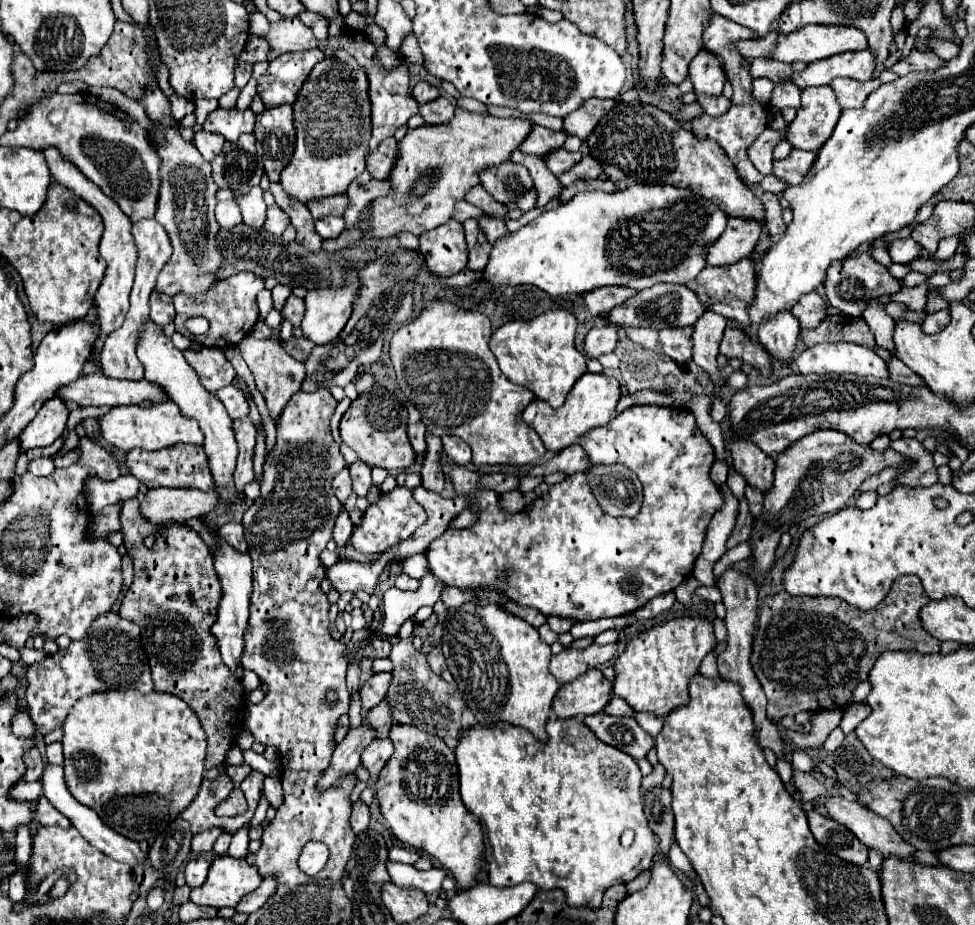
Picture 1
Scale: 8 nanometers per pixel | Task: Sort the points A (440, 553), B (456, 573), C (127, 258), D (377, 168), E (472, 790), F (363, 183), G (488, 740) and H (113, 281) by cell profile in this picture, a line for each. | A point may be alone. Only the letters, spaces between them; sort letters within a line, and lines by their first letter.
A B
C H
D
E G
F

